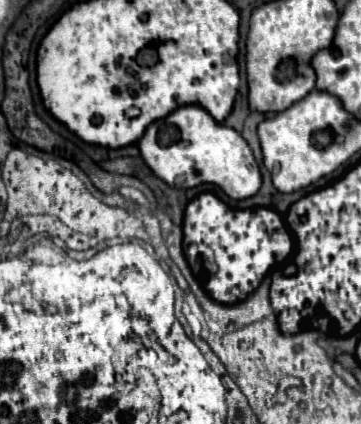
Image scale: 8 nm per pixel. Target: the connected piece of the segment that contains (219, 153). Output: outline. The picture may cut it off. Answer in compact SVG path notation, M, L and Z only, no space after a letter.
M180 106L166 118L152 122L138 144L144 162L166 184L192 188L198 184L216 184L230 198L244 200L260 190L262 176L246 140L224 124L218 124L202 106Z

